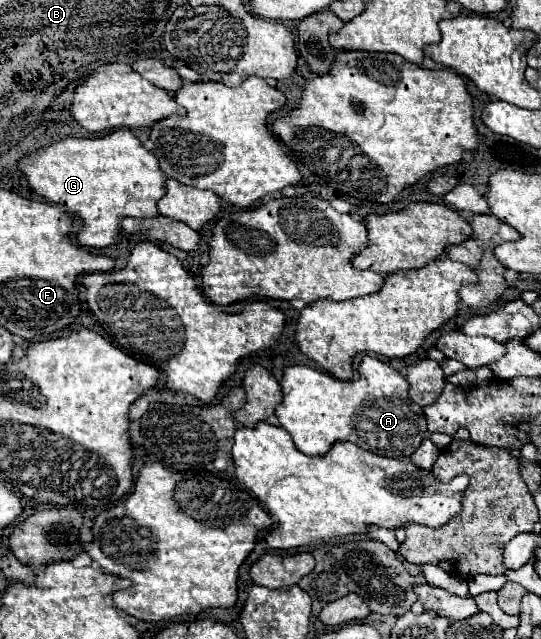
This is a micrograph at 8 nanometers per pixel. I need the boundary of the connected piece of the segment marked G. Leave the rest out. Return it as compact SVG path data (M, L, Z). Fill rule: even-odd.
M119 130L111 132L103 138L67 138L53 146L47 146L39 152L29 154L19 168L27 174L31 188L51 200L53 204L59 204L63 210L67 210L73 216L79 216L83 220L83 230L79 232L77 240L81 246L89 248L107 248L111 244L119 242L121 234L121 220L127 216L133 218L155 218L159 216L157 200L165 196L165 174L159 168L159 160L143 148L143 144L129 132Z

